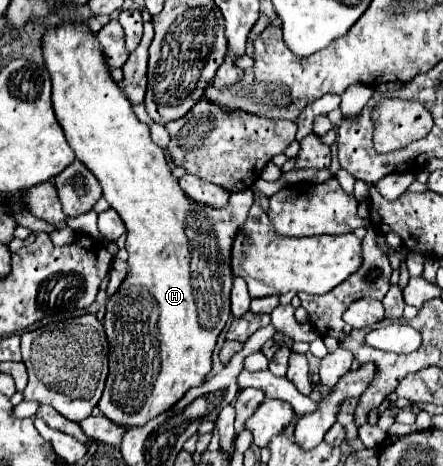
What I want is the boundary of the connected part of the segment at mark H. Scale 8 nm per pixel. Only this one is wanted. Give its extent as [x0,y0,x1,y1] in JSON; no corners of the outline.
[42,21,252,427]

